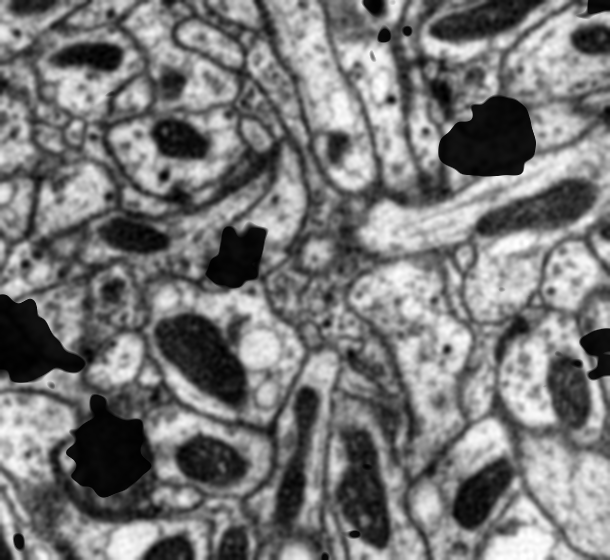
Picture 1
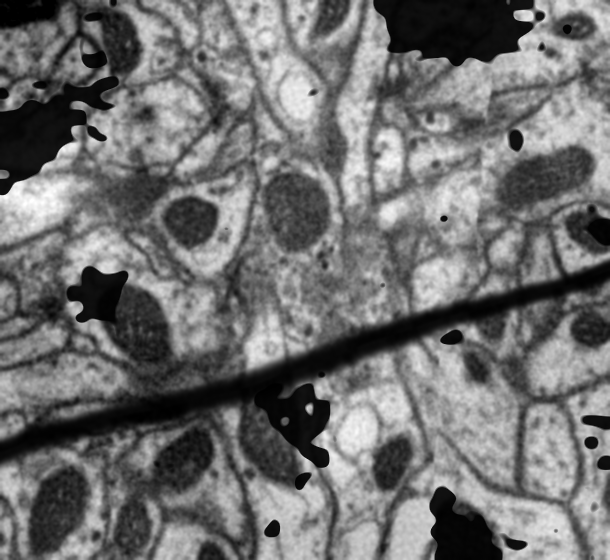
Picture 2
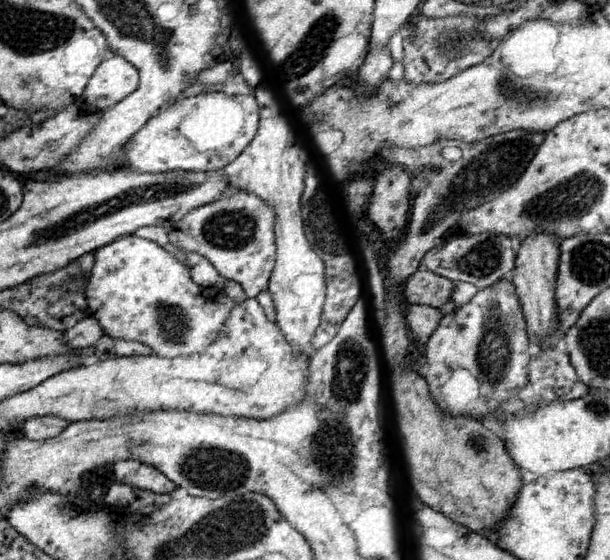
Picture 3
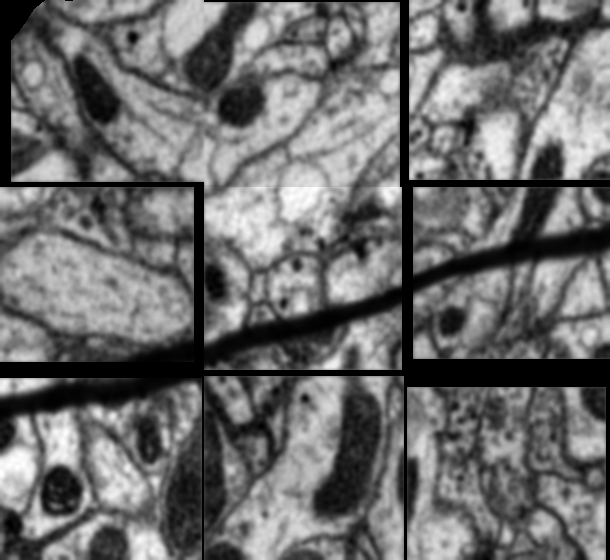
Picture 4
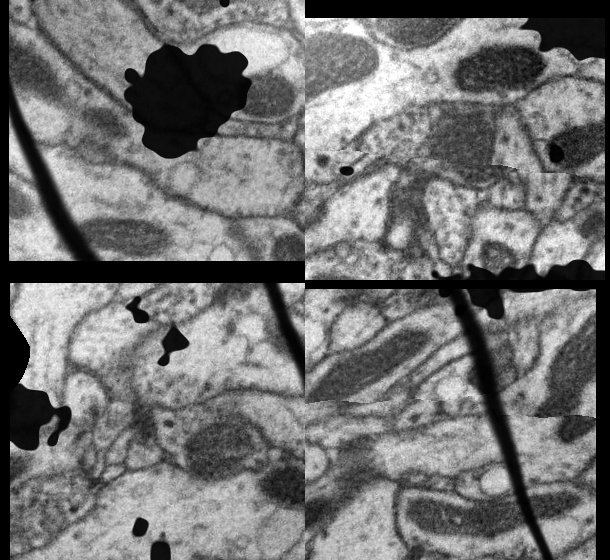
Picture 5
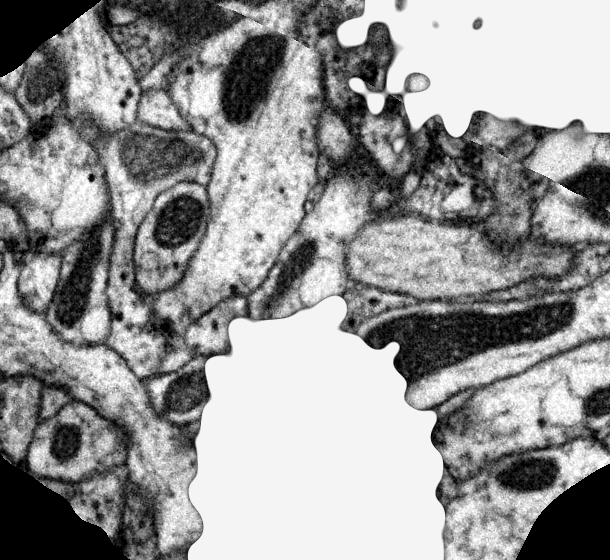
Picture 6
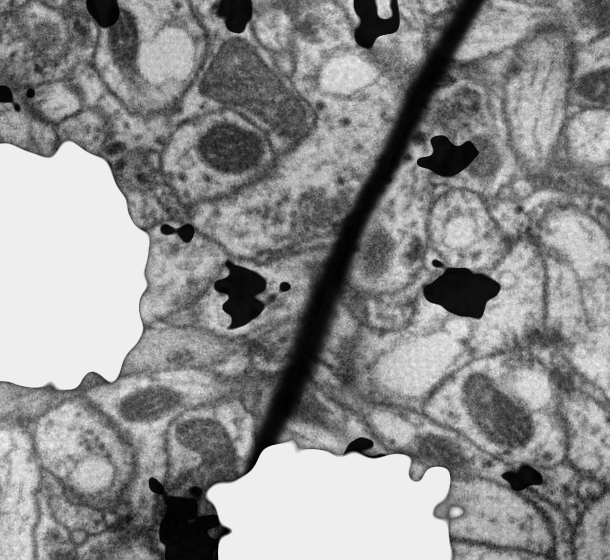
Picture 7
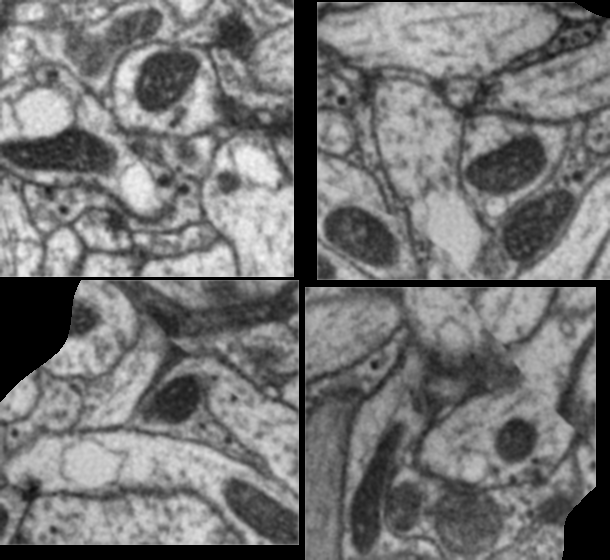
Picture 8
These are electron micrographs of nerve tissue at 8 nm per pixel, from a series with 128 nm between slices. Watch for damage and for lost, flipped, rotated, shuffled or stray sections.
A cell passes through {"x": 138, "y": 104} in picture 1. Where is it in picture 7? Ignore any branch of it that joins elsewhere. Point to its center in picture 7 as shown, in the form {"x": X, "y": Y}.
{"x": 55, "y": 102}

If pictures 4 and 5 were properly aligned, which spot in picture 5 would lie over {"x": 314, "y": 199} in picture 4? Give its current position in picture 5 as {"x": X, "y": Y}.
{"x": 252, "y": 315}

